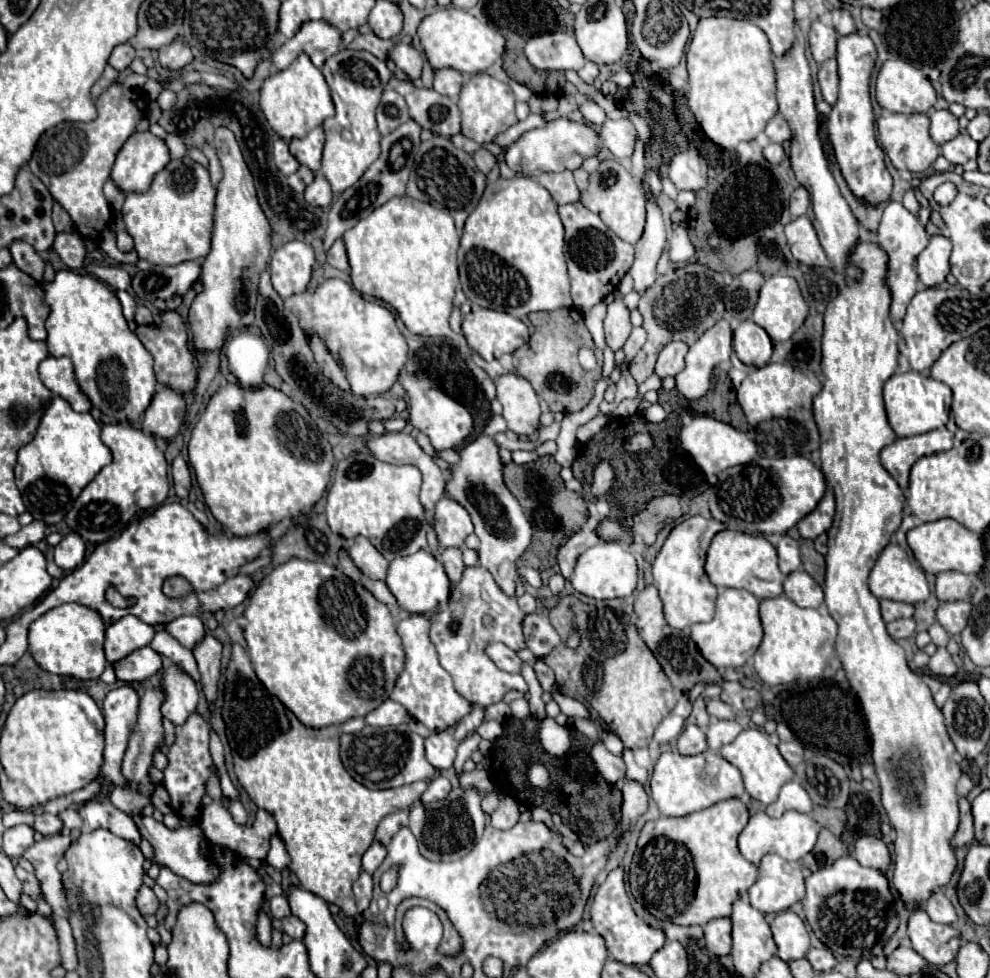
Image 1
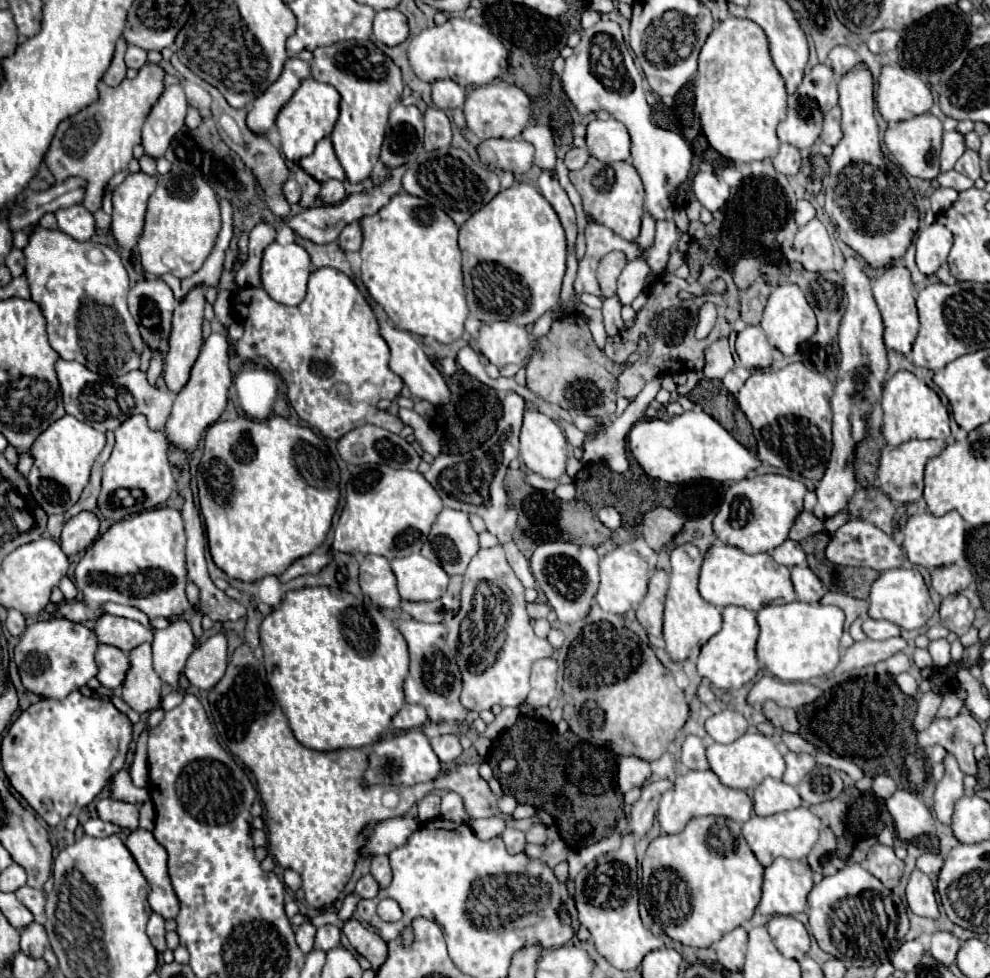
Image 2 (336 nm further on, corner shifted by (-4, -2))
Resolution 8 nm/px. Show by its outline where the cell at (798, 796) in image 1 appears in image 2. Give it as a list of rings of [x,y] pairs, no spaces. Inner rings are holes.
[[[766,777],[754,789],[754,813],[772,815],[780,811],[790,811],[800,807],[800,795],[792,785],[786,785],[780,779]]]

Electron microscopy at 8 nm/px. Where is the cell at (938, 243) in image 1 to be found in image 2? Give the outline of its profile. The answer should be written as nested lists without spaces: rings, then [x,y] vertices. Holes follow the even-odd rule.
[[[932,223],[920,231],[916,239],[916,265],[924,275],[934,275],[936,269],[946,261],[952,249],[952,233],[940,225]]]

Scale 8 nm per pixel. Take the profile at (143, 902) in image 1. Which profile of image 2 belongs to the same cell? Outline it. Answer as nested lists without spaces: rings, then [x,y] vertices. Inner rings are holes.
[[[152,913],[150,921],[148,921],[148,937],[152,941],[152,945],[156,947],[158,953],[166,951],[166,929],[164,929],[164,919],[156,913]]]

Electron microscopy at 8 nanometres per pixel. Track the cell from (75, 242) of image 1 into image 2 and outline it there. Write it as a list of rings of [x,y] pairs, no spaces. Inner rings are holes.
[[[72,205],[68,209],[58,209],[56,219],[58,219],[58,229],[74,237],[76,241],[88,241],[96,231],[94,217],[84,205]]]

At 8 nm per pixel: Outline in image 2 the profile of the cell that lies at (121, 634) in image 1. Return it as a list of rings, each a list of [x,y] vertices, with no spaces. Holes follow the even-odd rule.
[[[100,615],[96,619],[94,633],[100,643],[118,647],[122,651],[132,651],[134,647],[142,645],[144,641],[152,643],[152,631],[138,621],[126,619],[126,617],[114,617],[114,615]]]

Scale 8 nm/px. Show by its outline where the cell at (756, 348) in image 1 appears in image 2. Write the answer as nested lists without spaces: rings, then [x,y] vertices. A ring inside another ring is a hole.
[[[746,327],[738,333],[736,353],[746,369],[762,369],[772,363],[772,347],[762,331],[762,327]]]

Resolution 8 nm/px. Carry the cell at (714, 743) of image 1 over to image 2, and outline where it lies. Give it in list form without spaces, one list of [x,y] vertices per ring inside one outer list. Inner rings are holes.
[[[724,709],[706,721],[706,731],[718,743],[732,743],[748,731],[748,721],[738,711]]]

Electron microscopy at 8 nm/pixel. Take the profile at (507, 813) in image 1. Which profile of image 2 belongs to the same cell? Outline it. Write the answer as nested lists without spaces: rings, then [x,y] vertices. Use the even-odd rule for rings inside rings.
[[[506,829],[502,835],[502,841],[506,843],[506,849],[510,855],[516,855],[516,853],[522,853],[524,847],[526,847],[526,837],[522,831],[518,829]]]

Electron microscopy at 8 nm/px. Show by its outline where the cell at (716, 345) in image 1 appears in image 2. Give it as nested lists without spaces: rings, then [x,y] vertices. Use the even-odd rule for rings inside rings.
[[[718,339],[706,349],[704,375],[708,379],[722,379],[734,367],[732,353],[728,349],[728,339]]]

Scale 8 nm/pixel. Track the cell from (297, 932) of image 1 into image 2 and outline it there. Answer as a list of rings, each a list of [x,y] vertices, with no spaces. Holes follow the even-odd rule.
[[[324,925],[316,931],[316,945],[322,949],[322,951],[330,951],[334,947],[340,945],[340,929],[336,925]]]

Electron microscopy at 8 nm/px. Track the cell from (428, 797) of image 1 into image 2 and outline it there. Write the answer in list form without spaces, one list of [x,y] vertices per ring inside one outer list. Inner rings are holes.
[[[430,793],[418,803],[418,819],[424,823],[430,819],[436,819],[438,815],[440,815],[440,797]]]

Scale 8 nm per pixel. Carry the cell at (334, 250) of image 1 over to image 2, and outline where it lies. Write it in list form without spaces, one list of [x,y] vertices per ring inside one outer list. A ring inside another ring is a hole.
[[[358,221],[348,223],[348,225],[342,229],[342,233],[340,233],[340,237],[338,237],[338,243],[340,243],[340,247],[342,247],[346,253],[348,253],[348,251],[358,251],[360,245],[362,245],[362,227],[360,227],[360,223],[358,223]]]

